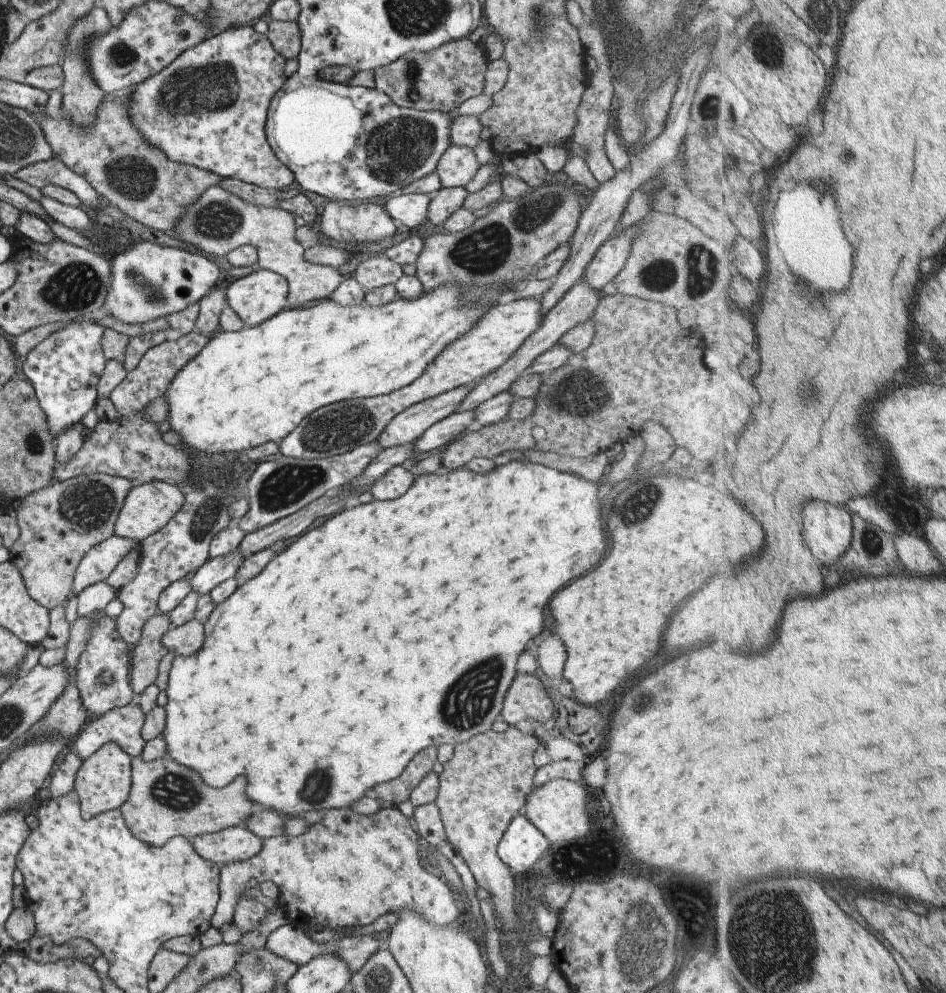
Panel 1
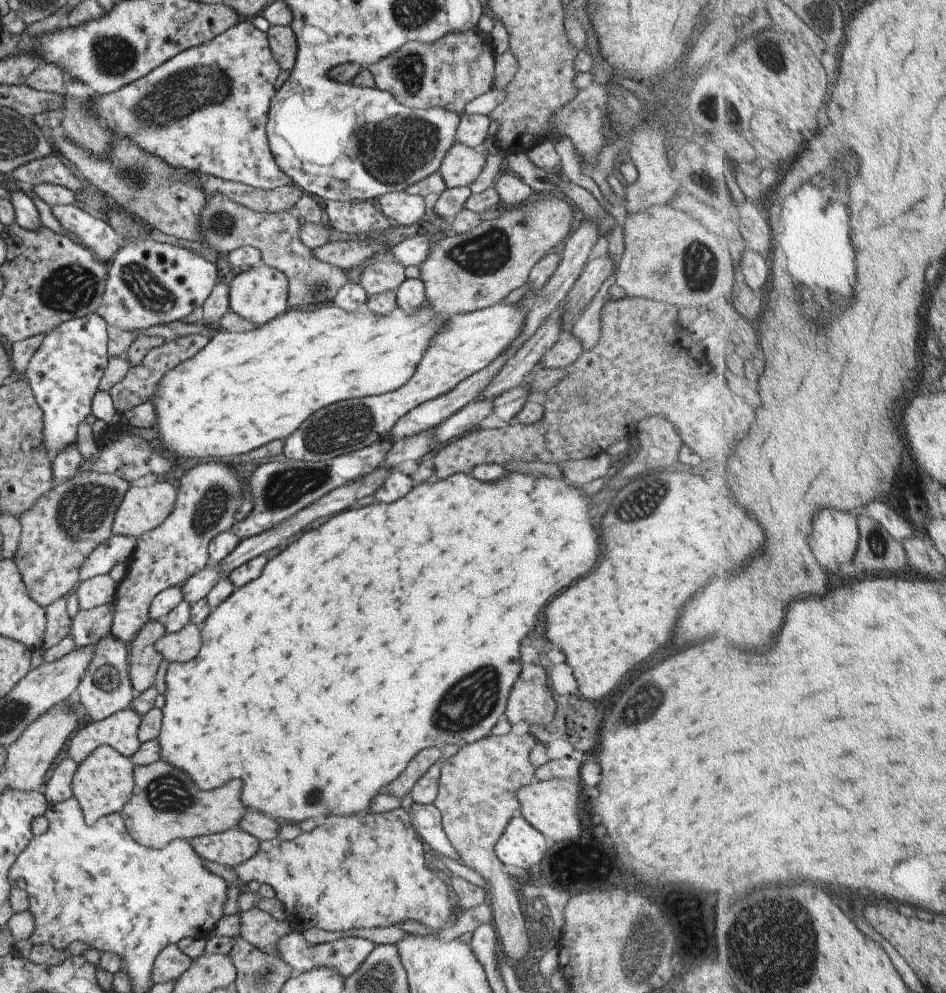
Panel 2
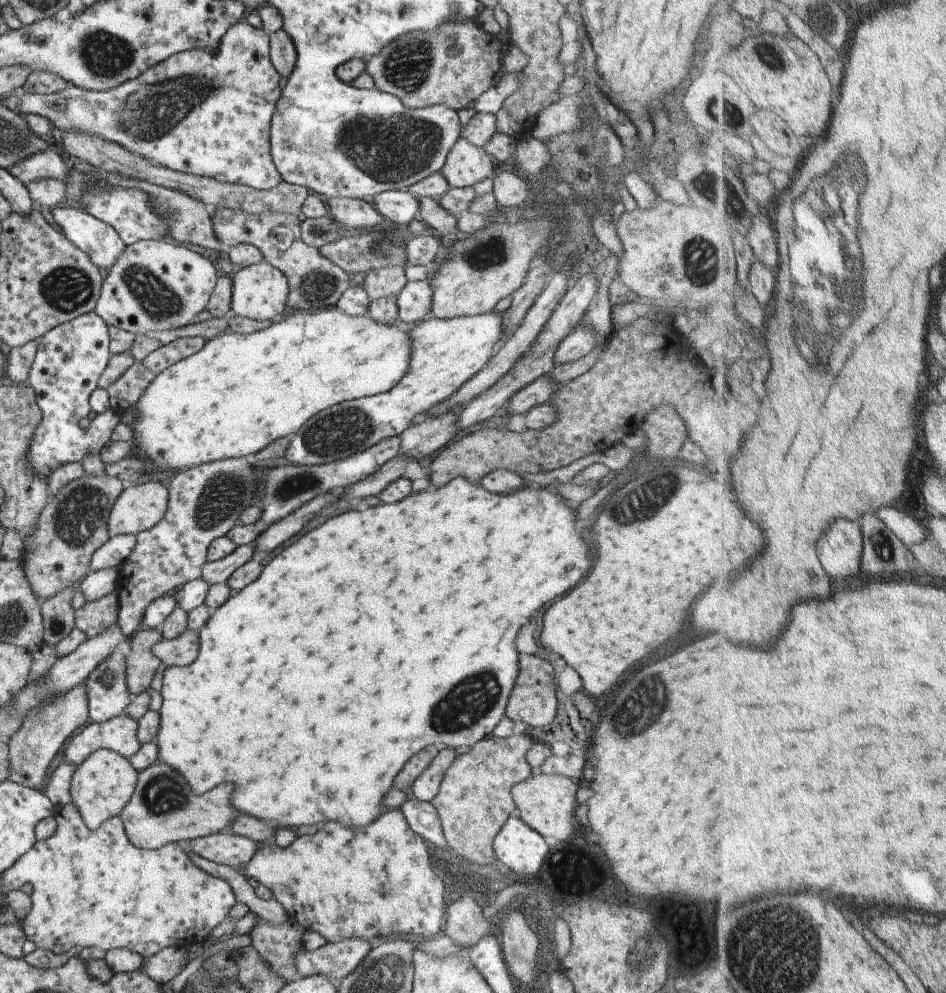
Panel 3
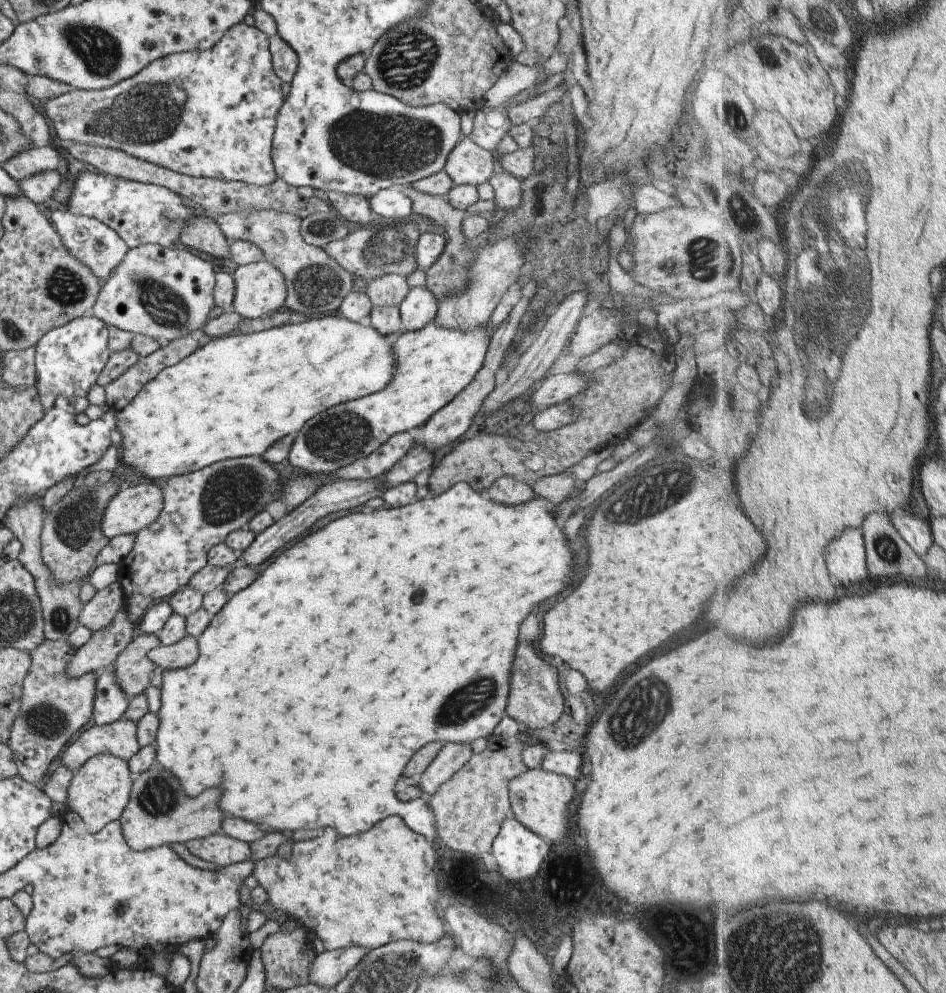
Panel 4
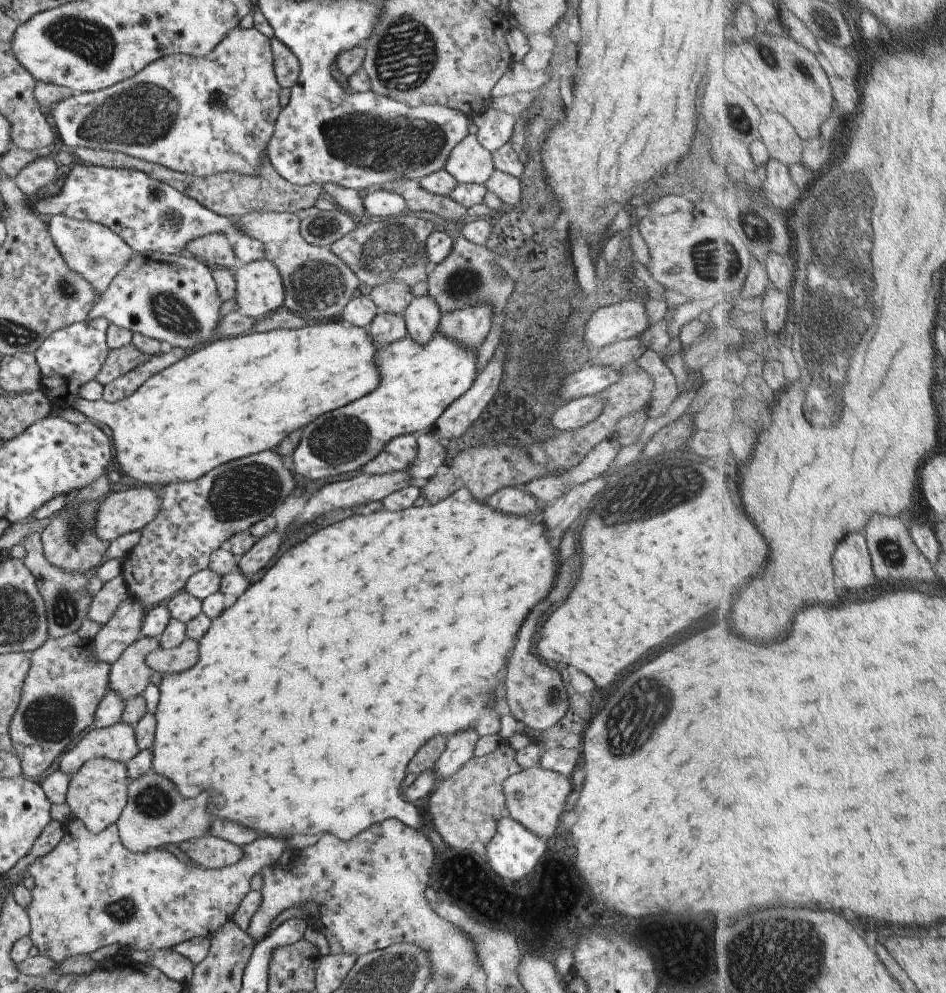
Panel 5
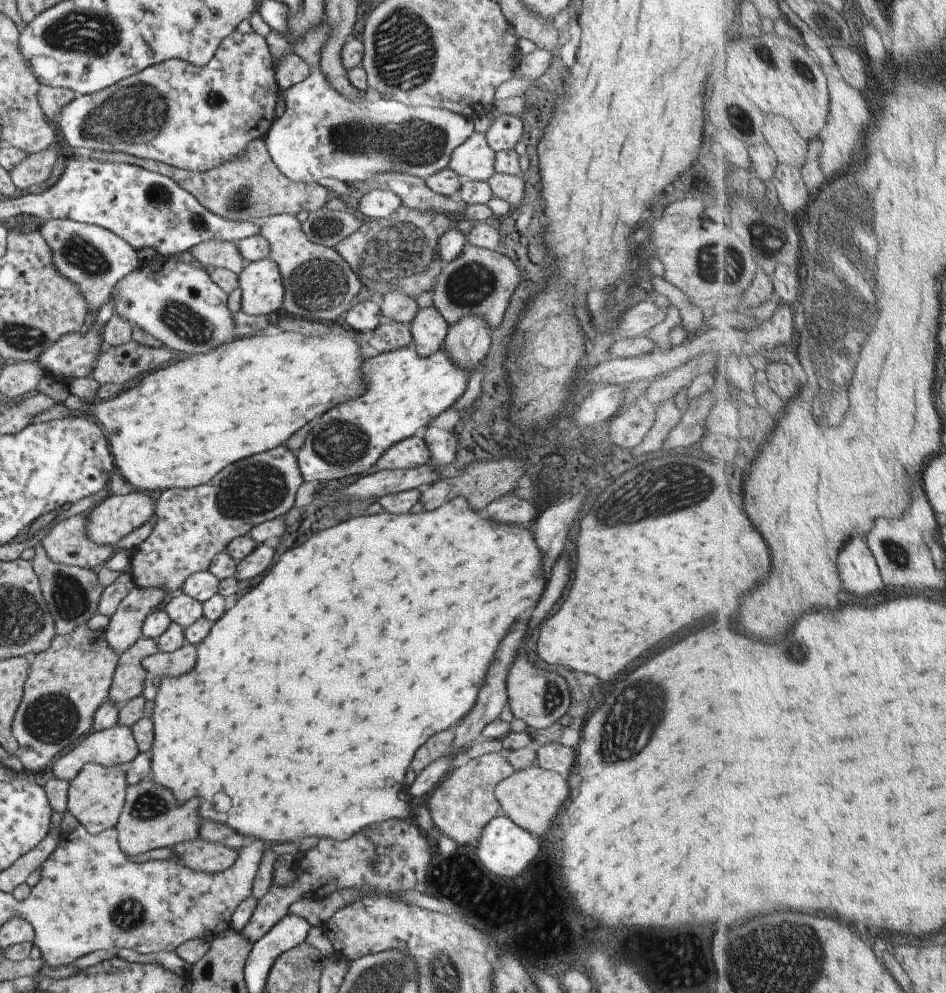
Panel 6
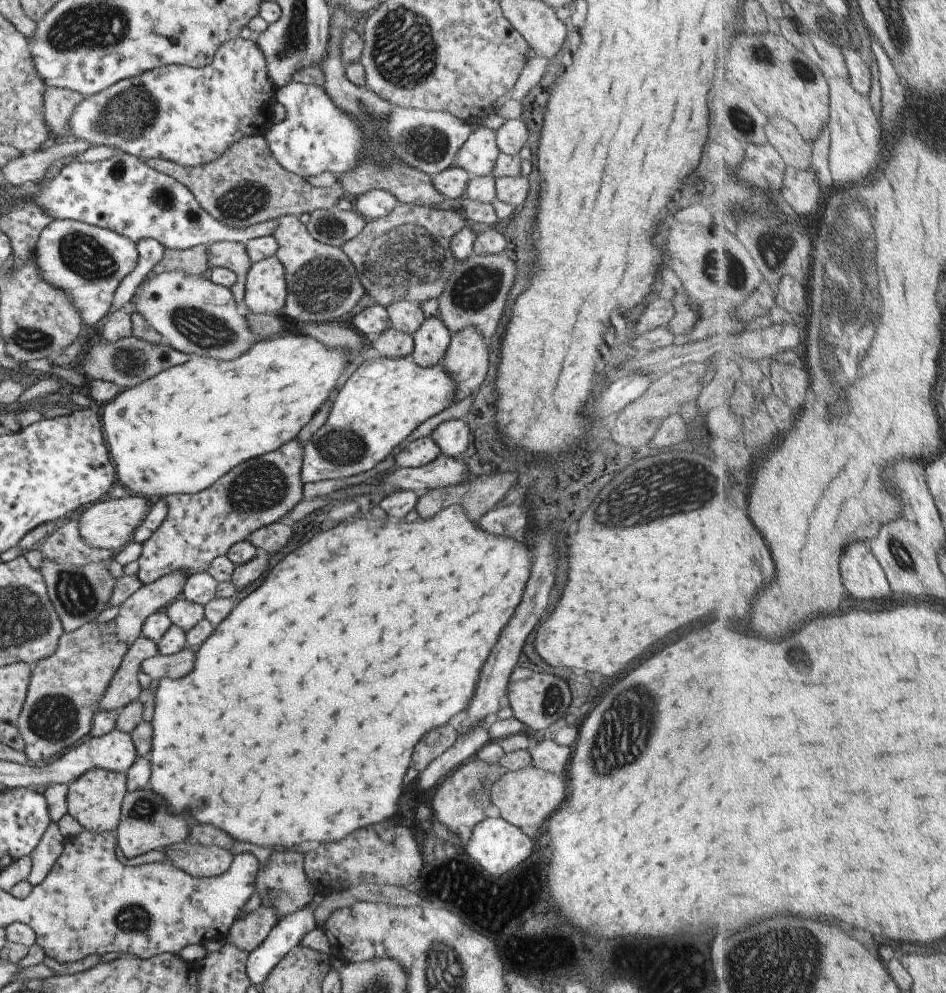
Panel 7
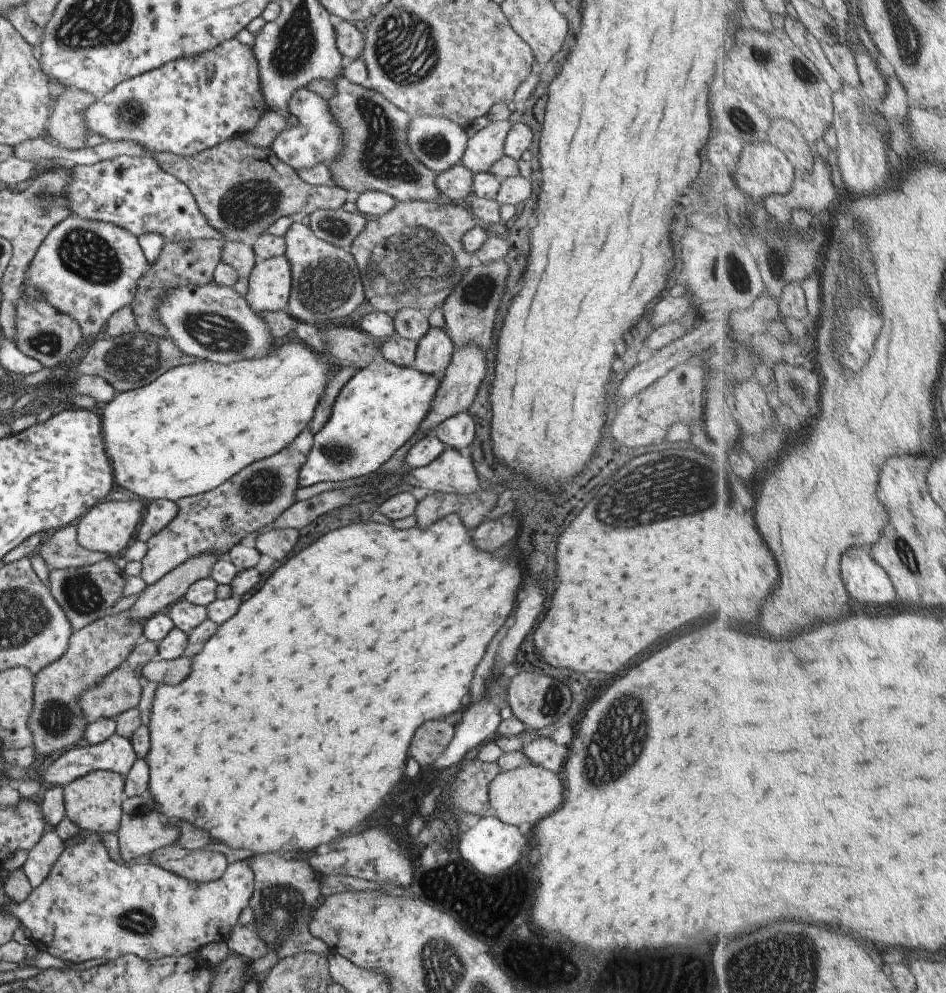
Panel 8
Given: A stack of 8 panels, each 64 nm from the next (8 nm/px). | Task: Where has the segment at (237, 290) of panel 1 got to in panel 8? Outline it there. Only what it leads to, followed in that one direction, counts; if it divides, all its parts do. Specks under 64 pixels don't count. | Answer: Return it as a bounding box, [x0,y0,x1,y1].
[244,255,290,314]

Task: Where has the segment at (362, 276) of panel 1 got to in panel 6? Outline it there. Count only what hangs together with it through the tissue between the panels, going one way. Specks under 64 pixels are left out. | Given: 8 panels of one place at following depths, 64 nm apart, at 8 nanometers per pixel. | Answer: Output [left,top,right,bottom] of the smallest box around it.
[374,290,419,327]

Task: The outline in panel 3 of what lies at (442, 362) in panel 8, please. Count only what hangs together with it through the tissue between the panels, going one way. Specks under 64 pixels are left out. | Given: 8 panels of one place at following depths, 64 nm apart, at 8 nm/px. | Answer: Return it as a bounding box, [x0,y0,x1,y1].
[396,280,431,326]

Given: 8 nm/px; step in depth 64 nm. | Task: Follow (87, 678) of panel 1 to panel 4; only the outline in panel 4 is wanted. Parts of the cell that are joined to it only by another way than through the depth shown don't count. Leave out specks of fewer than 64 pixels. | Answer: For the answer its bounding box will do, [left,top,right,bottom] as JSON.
[91,667,128,726]

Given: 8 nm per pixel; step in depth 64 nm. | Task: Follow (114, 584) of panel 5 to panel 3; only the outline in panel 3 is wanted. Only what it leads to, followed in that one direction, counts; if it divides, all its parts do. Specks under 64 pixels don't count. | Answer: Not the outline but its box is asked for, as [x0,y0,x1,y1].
[74,589,117,639]

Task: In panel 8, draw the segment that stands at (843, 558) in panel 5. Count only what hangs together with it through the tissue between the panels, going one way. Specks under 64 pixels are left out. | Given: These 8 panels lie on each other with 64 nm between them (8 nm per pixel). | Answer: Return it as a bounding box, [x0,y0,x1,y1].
[841,548,897,604]

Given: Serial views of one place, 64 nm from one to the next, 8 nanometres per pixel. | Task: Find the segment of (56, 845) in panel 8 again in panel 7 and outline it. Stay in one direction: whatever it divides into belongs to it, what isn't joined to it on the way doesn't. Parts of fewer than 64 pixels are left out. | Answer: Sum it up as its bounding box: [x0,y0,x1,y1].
[26,822,63,886]

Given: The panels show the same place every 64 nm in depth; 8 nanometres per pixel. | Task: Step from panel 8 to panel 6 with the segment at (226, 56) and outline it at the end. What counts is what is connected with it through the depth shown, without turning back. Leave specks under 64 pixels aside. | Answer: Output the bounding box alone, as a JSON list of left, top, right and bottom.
[56,30,278,172]

